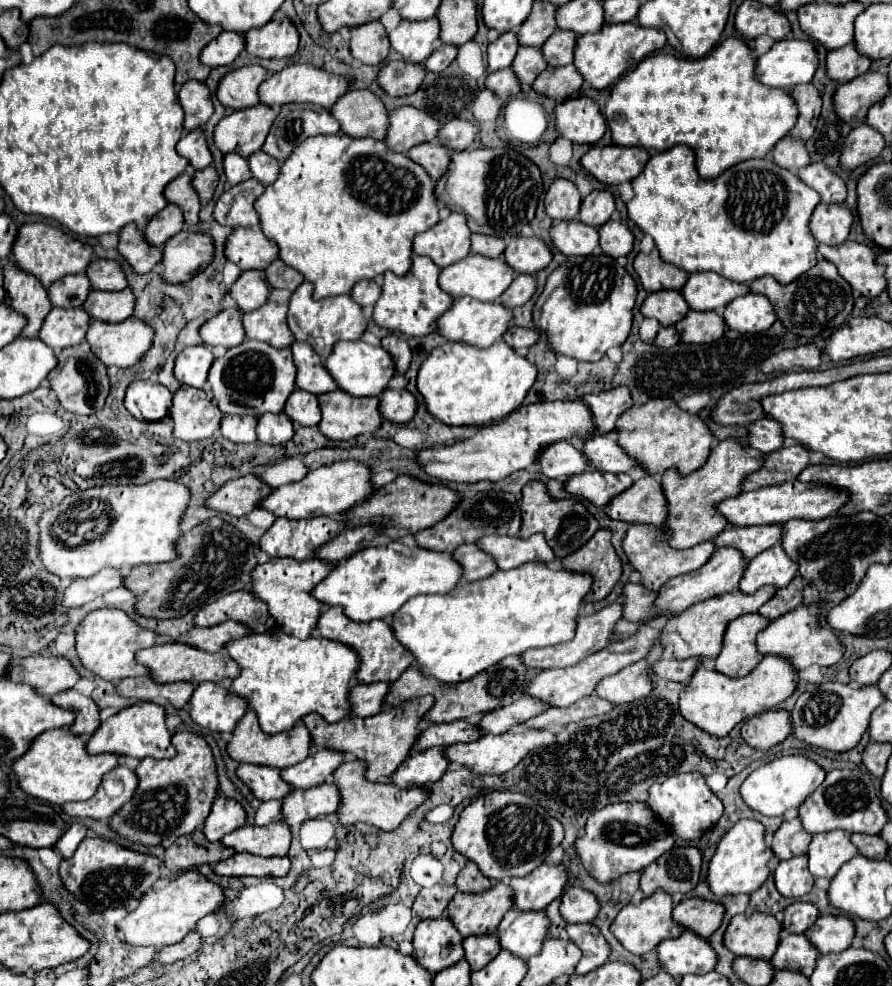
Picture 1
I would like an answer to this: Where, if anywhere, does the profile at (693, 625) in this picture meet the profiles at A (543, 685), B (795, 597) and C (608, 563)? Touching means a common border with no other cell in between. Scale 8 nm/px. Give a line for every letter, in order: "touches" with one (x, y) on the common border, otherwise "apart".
A: touches (659, 635)
B: touches (766, 601)
C: apart

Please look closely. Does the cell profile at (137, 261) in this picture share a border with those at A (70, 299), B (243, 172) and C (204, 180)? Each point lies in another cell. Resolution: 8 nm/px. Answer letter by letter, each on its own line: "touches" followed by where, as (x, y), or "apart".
A: apart
B: apart
C: apart

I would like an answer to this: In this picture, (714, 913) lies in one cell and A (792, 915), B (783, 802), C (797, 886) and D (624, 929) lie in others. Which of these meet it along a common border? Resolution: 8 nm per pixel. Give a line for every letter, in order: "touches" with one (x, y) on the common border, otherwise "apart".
A: apart
B: apart
C: apart
D: touches (675, 919)

